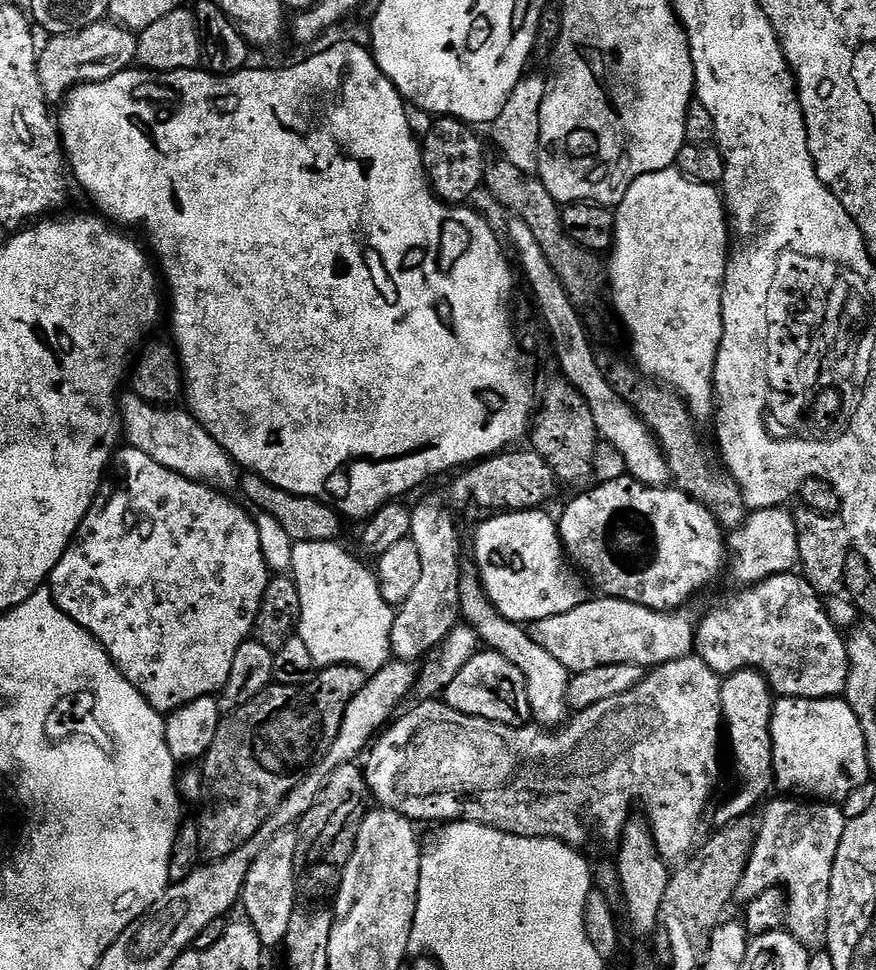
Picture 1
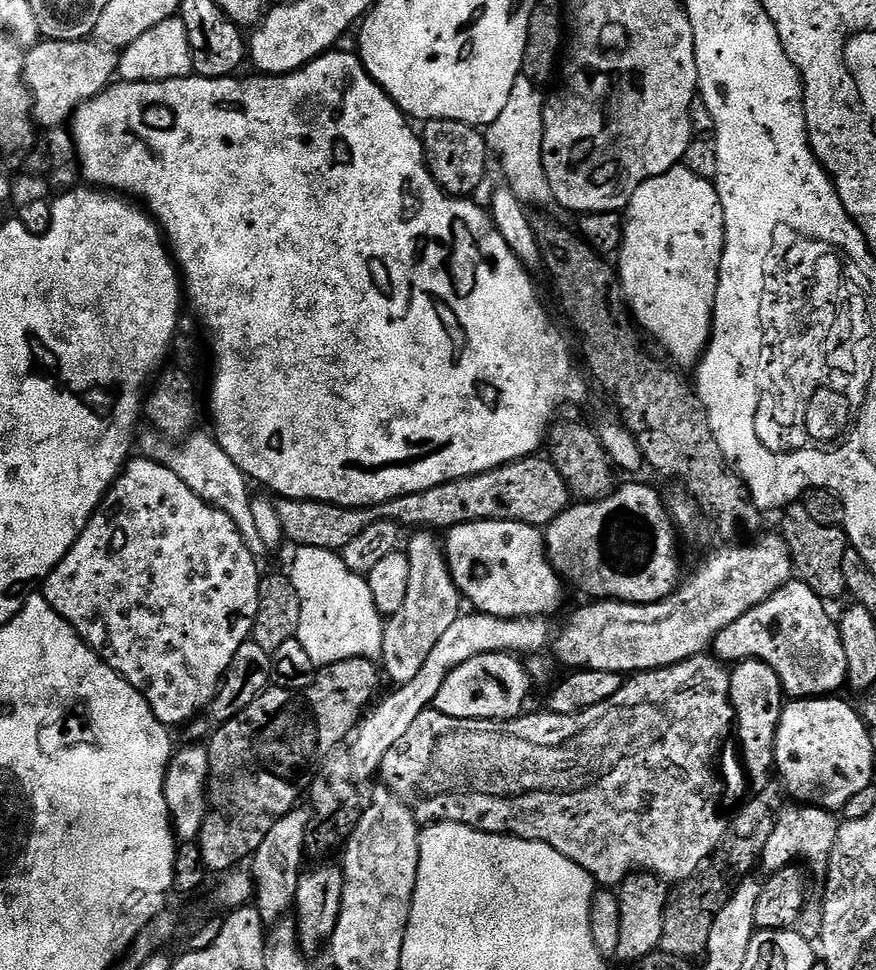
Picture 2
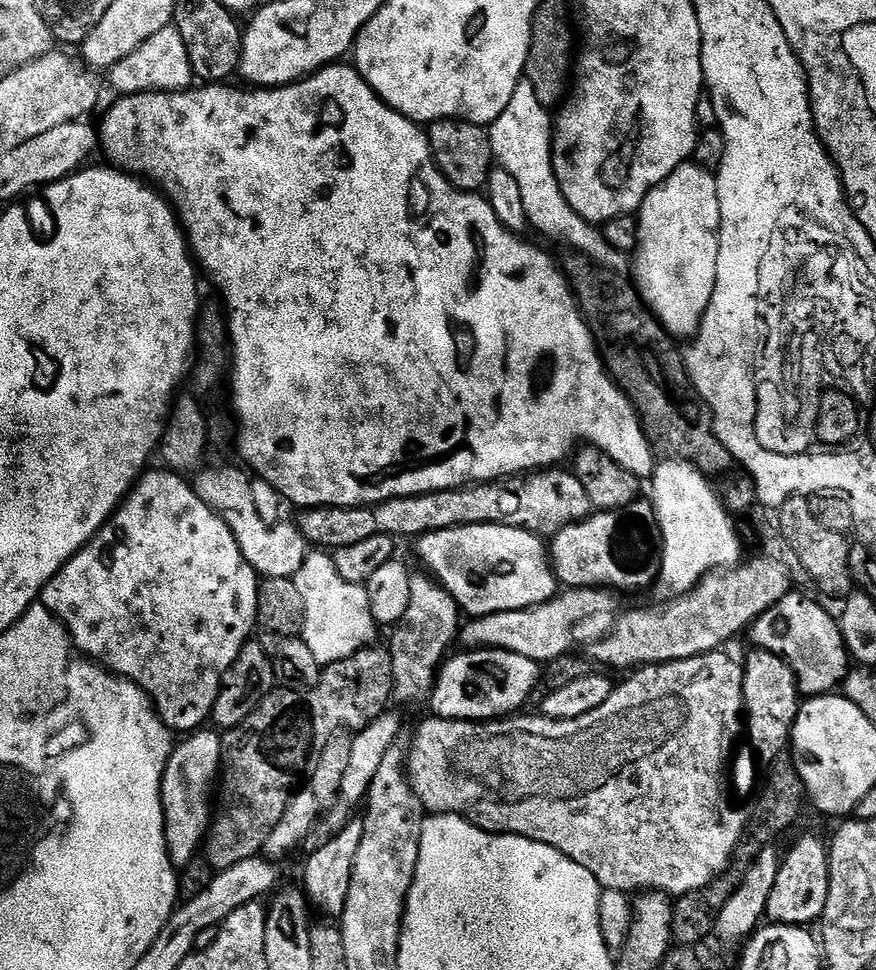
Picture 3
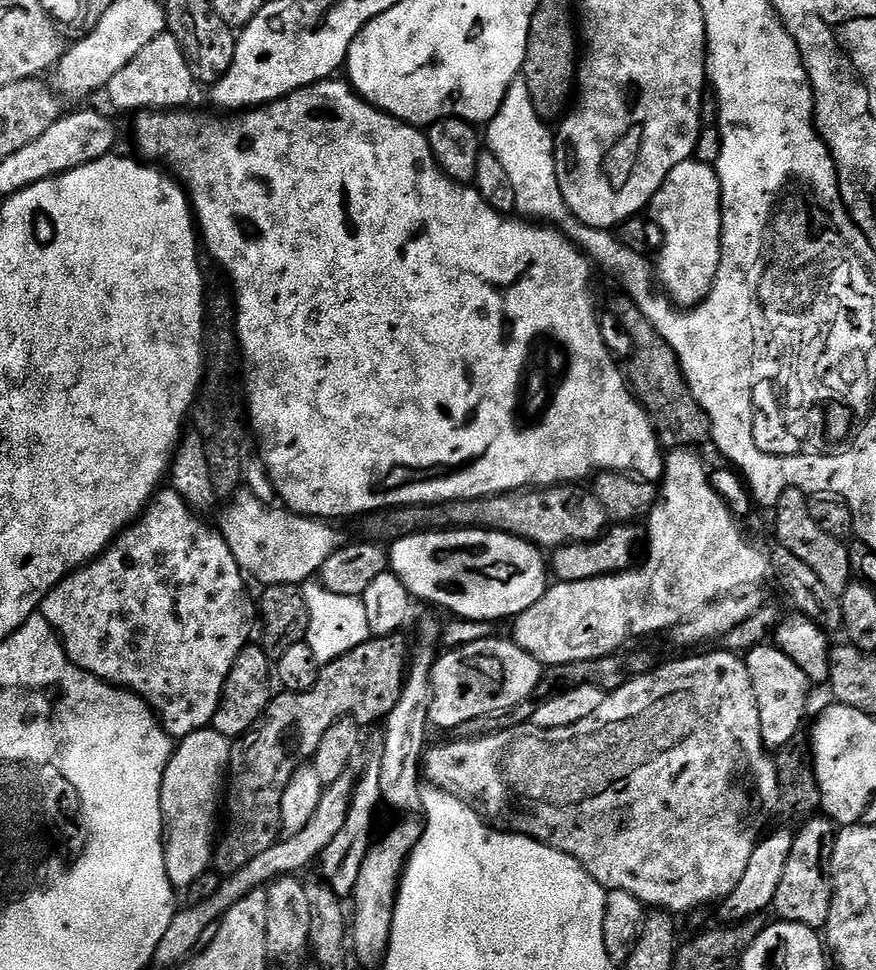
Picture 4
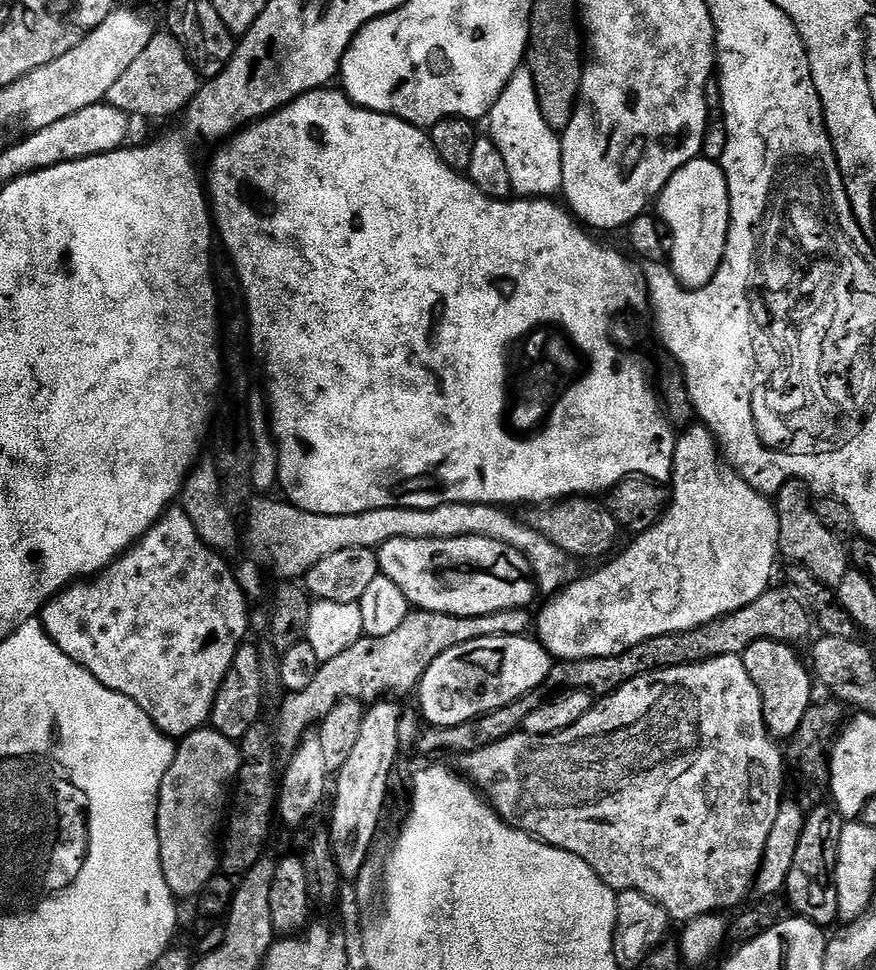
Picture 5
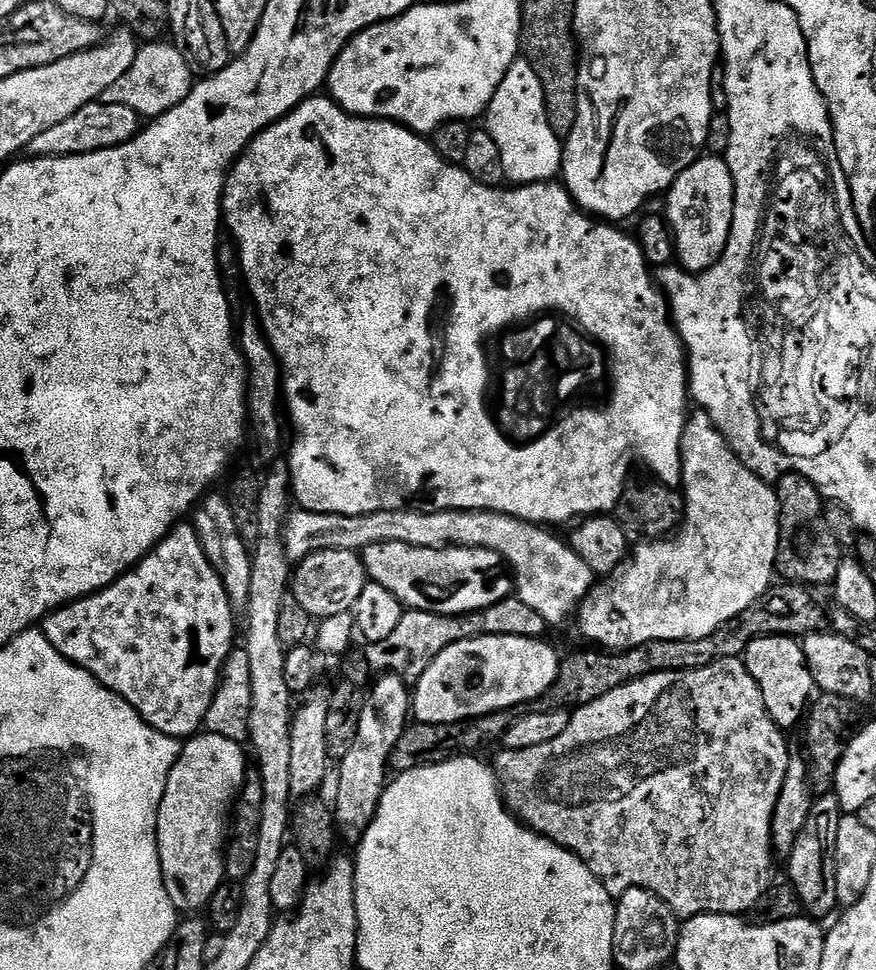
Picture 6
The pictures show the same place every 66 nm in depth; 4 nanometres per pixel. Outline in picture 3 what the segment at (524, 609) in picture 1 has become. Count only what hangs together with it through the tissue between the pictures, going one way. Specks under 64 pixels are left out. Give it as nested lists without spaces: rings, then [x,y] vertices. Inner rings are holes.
[[[475,524],[428,532],[425,536],[419,537],[415,544],[421,562],[429,568],[425,569],[431,573],[436,583],[441,584],[456,599],[456,605],[469,617],[533,608],[557,595],[558,581],[552,573],[549,549],[545,541],[533,532],[501,524]]]

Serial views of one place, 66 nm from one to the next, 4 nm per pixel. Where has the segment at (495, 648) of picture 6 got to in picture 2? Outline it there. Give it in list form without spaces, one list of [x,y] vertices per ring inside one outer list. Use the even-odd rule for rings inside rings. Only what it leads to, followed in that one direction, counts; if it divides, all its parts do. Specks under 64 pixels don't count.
[[[491,652],[470,658],[470,662],[462,662],[462,666],[458,666],[446,678],[442,690],[438,690],[434,707],[442,714],[450,714],[450,718],[515,720],[525,711],[524,703],[533,684],[529,669],[525,665],[523,668],[516,660],[519,659],[512,654]]]

